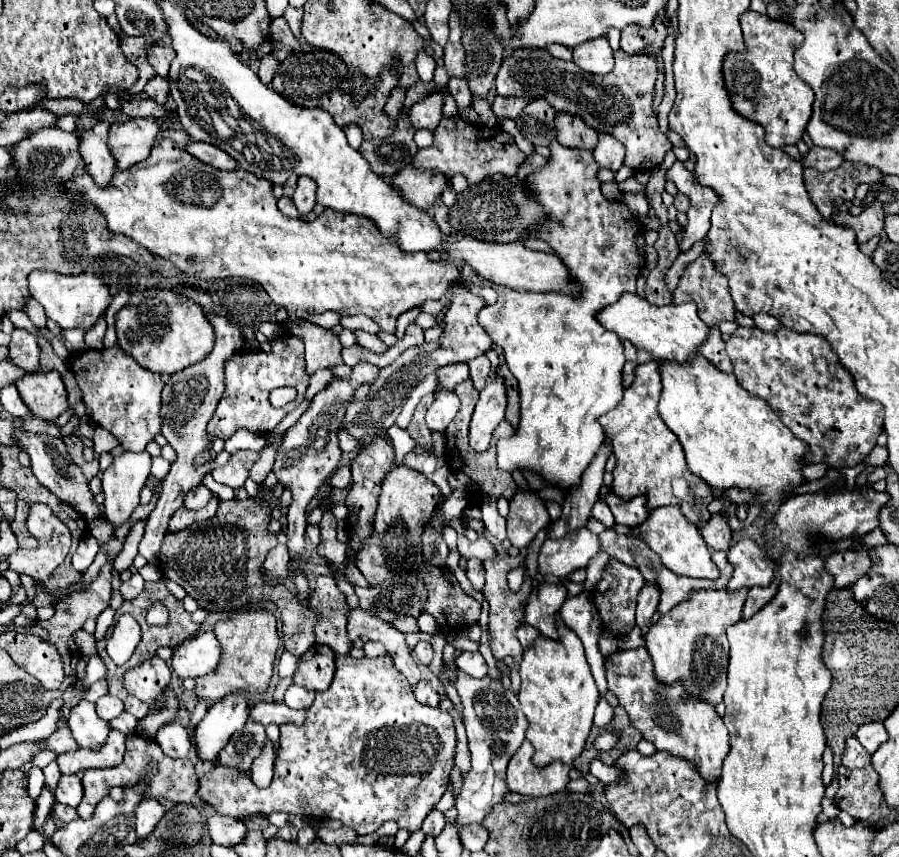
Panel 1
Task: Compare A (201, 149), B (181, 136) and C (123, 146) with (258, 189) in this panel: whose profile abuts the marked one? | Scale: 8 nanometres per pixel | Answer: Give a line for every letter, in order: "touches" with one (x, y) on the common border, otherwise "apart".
A: touches (207, 162)
B: touches (172, 140)
C: touches (136, 163)

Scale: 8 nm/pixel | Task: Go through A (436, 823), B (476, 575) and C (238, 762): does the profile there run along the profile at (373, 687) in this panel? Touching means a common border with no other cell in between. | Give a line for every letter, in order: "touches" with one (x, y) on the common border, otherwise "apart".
A: touches (425, 816)
B: apart
C: touches (233, 769)

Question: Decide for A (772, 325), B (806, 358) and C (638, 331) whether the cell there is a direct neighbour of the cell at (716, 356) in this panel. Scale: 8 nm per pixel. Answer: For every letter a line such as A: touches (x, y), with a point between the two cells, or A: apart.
A: apart
B: touches (728, 358)
C: touches (705, 340)

